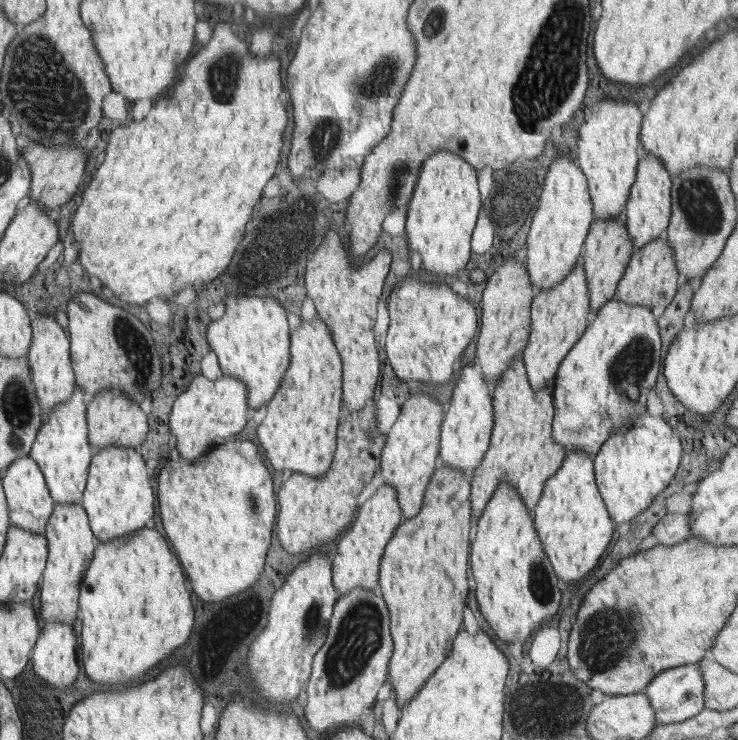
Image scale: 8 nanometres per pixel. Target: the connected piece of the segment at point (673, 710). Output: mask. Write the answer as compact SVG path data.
M698 663L670 668L655 675L654 680L642 690L649 698L657 724L679 723L696 716L704 707L705 680Z

